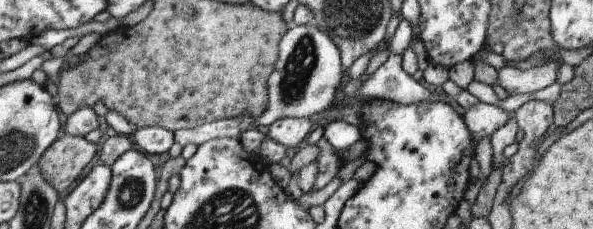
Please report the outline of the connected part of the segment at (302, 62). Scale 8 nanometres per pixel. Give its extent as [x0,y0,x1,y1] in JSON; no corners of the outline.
[257,24,343,126]

